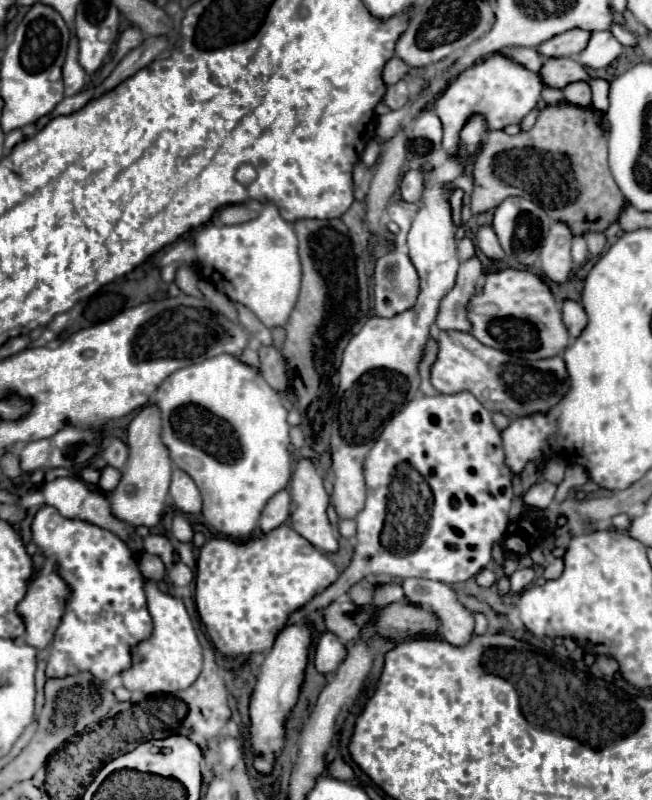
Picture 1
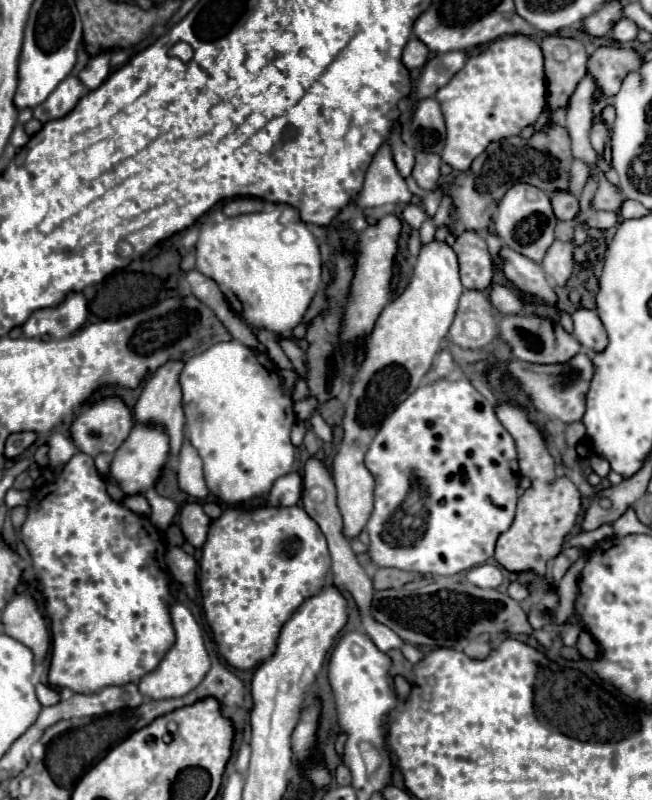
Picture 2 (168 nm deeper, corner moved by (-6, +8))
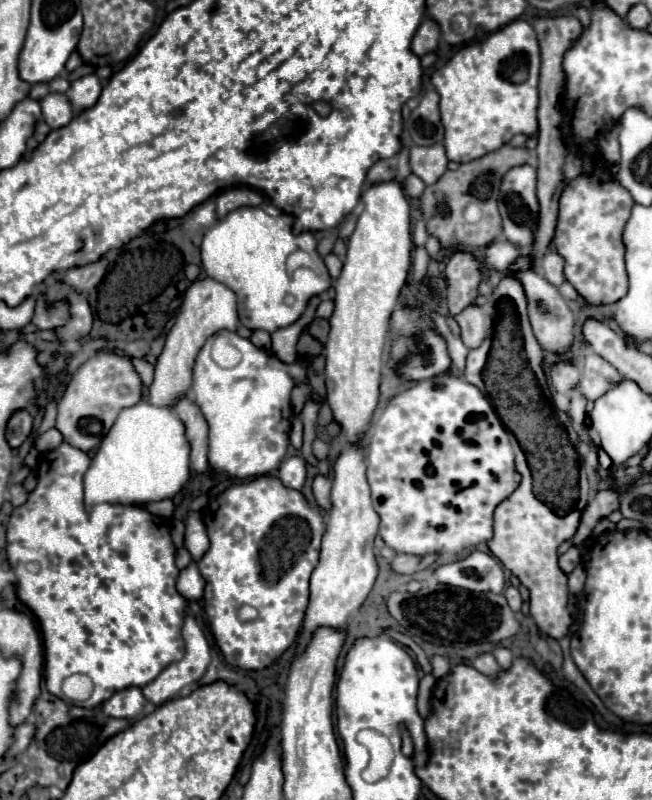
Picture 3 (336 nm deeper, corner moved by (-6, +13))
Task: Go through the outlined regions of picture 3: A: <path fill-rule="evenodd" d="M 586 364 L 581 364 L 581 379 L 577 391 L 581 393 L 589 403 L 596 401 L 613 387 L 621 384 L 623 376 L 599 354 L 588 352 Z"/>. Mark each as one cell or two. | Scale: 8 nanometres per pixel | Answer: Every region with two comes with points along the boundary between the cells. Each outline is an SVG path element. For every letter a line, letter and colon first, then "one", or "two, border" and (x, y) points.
A: one

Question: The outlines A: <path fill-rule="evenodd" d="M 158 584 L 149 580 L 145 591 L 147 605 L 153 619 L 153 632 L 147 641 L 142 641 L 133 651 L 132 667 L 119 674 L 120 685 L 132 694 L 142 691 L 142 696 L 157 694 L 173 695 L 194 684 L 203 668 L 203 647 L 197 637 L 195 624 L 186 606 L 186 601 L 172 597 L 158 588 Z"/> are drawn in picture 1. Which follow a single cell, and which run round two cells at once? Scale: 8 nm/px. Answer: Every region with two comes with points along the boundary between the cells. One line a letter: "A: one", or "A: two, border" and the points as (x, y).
A: one

